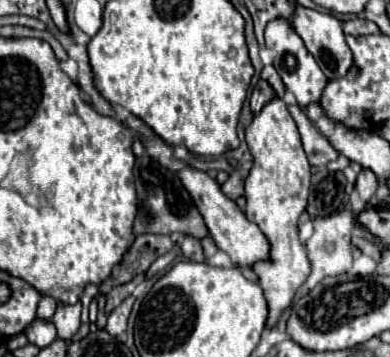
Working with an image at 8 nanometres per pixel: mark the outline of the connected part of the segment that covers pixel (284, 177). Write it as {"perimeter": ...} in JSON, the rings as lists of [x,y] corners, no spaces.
{"perimeter":[[[274,96],[246,128],[246,142],[254,166],[246,178],[246,216],[260,226],[270,240],[270,260],[254,264],[258,284],[268,300],[268,326],[274,326],[280,312],[290,306],[296,290],[310,274],[306,248],[298,238],[298,218],[306,208],[310,188],[310,164],[306,160],[298,128],[286,108],[286,102]]]}

